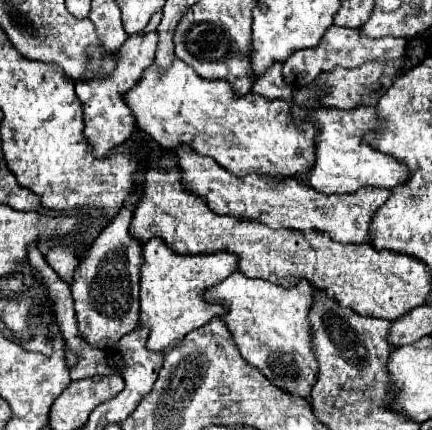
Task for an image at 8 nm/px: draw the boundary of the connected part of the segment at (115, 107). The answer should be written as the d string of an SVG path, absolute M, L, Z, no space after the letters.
M150 32L144 36L142 34L130 36L116 54L118 62L116 62L116 68L112 74L100 74L102 54L100 54L100 50L96 50L96 46L88 48L88 58L92 60L88 70L92 70L92 76L76 82L76 96L84 104L84 124L86 124L84 136L86 136L88 144L92 146L94 158L104 158L112 148L126 142L130 138L130 134L136 130L136 118L130 114L130 108L124 102L124 94L132 86L136 86L136 82L140 82L140 78L144 76L144 70L154 60L156 42L158 42L156 32Z

